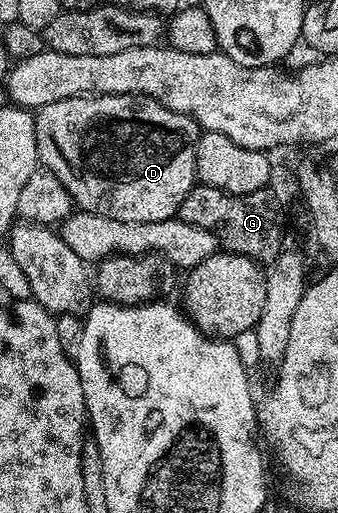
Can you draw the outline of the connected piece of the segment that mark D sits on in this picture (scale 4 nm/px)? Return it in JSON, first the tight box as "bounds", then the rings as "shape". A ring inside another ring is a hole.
{"bounds":[35,94,201,222],"shape":[[[93,94],[82,98],[67,98],[54,100],[54,104],[46,104],[35,111],[36,119],[36,156],[39,165],[45,170],[54,172],[58,180],[62,180],[62,188],[70,192],[75,209],[85,210],[98,216],[110,216],[110,220],[126,220],[127,222],[149,222],[150,220],[170,220],[177,217],[180,212],[182,200],[197,185],[196,176],[196,141],[201,136],[201,129],[196,121],[182,112],[174,112],[158,100],[148,98],[145,94]]]}

